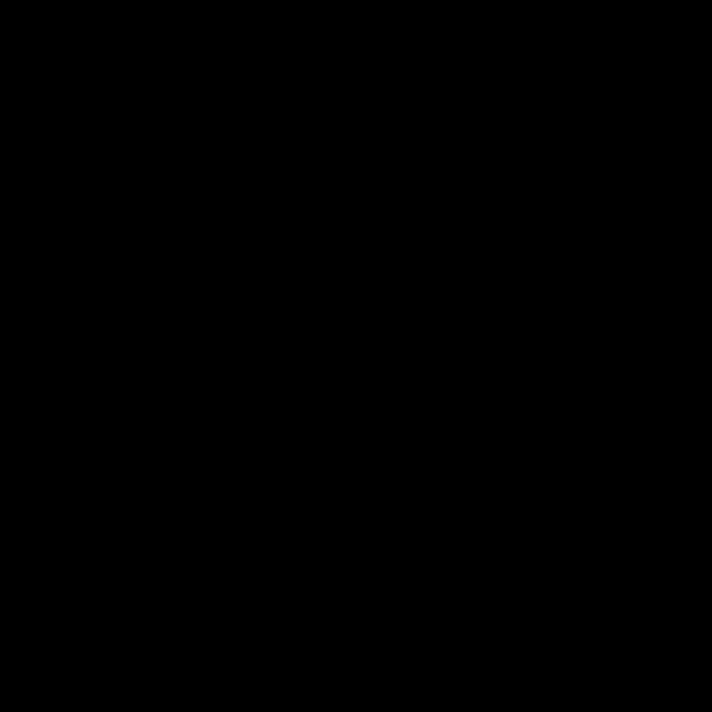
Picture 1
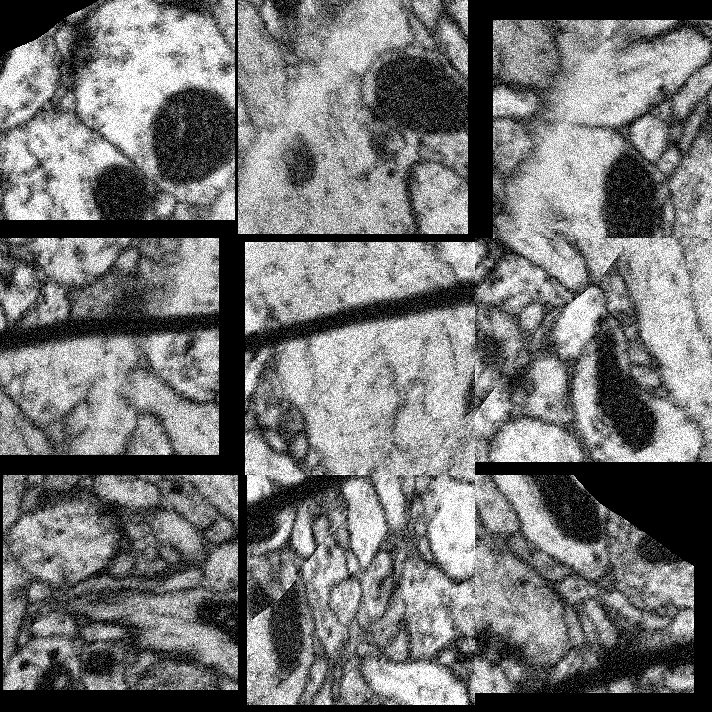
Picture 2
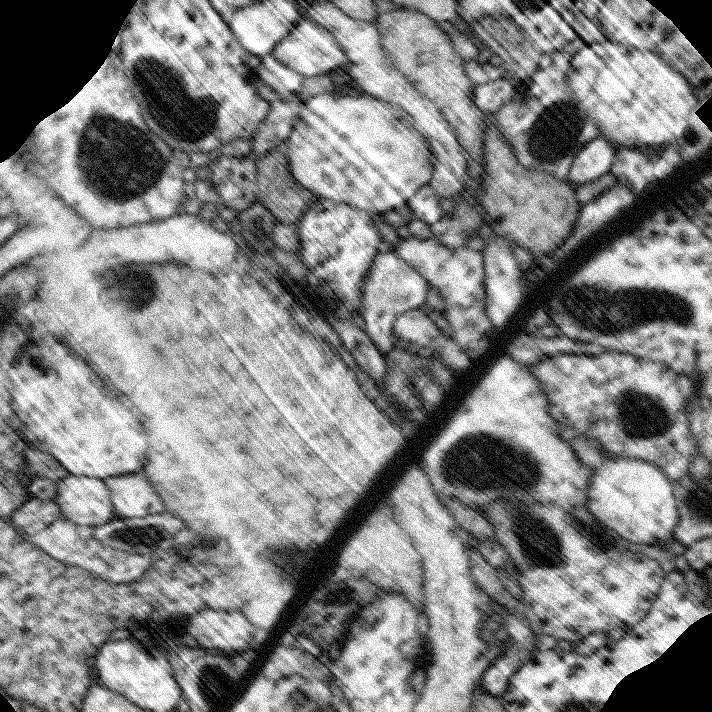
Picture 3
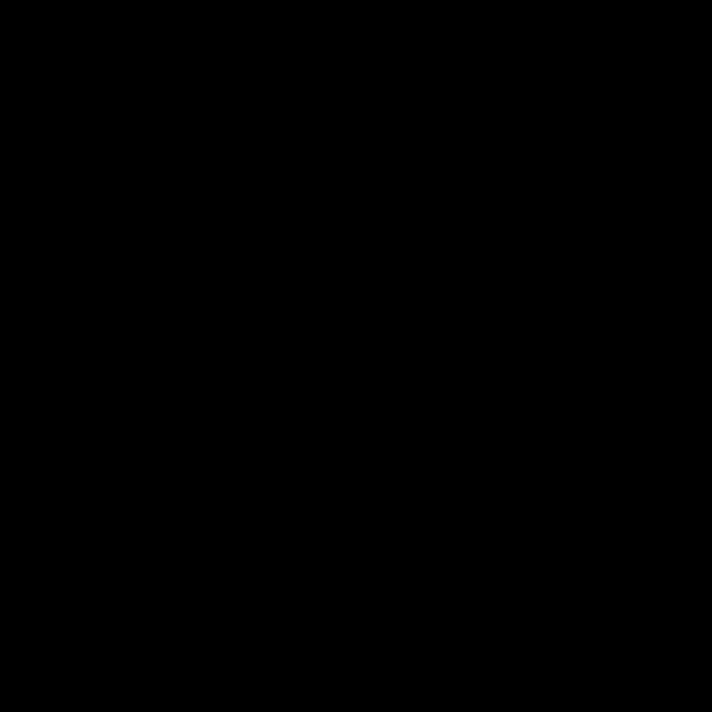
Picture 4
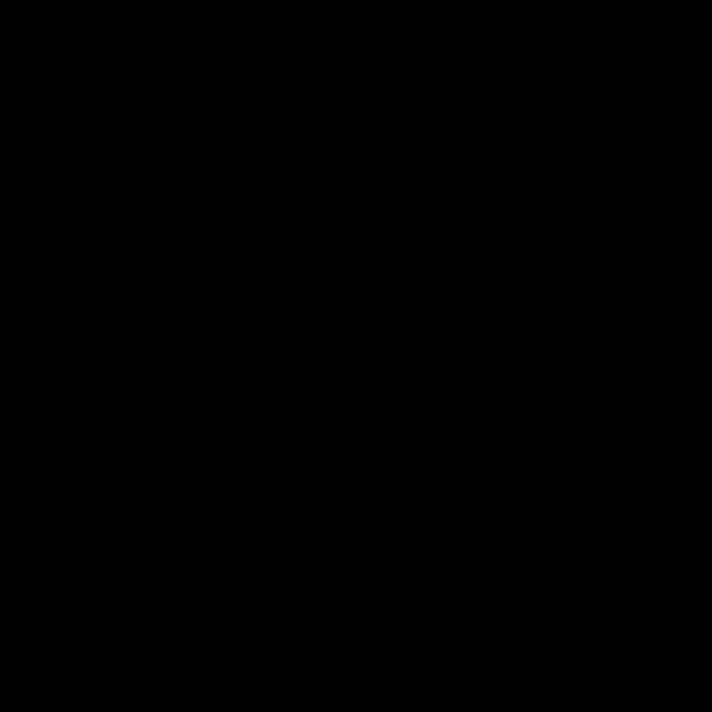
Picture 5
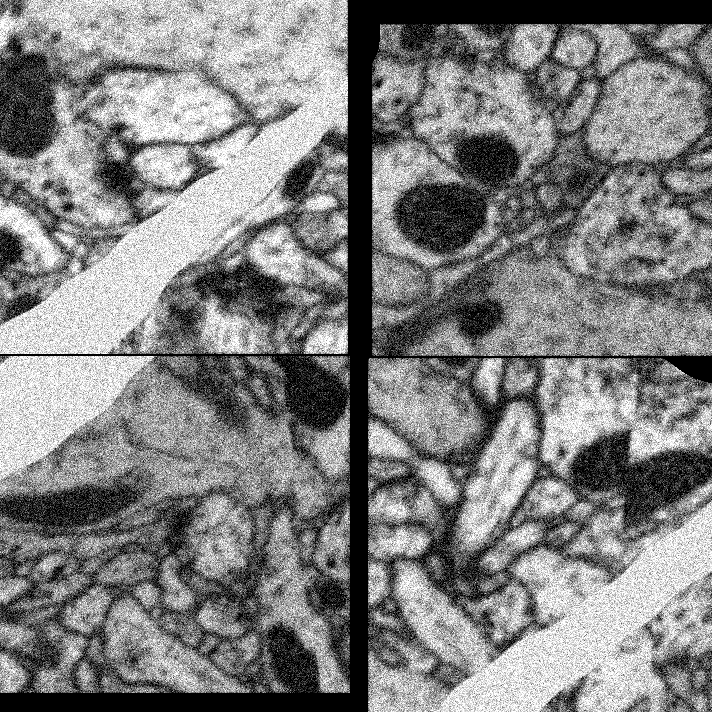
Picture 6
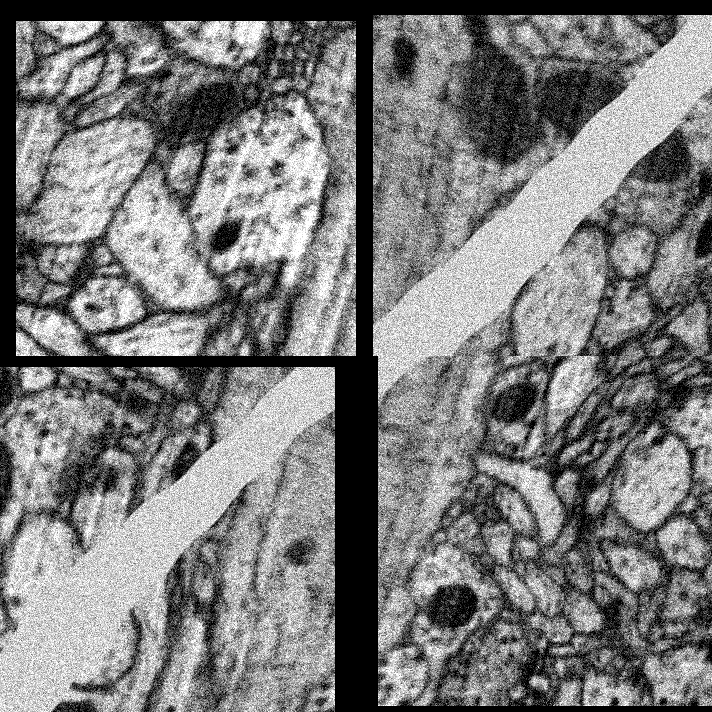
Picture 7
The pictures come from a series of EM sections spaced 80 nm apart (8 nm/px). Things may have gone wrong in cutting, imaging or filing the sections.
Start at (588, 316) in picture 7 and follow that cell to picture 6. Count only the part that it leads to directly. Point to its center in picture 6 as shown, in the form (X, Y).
(146, 109)

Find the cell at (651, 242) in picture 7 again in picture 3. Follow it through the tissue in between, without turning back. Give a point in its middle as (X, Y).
(84, 501)

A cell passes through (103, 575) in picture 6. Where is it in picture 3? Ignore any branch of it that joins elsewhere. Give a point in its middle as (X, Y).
(278, 663)

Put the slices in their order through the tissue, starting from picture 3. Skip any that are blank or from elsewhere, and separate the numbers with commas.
3, 6, 2, 7

